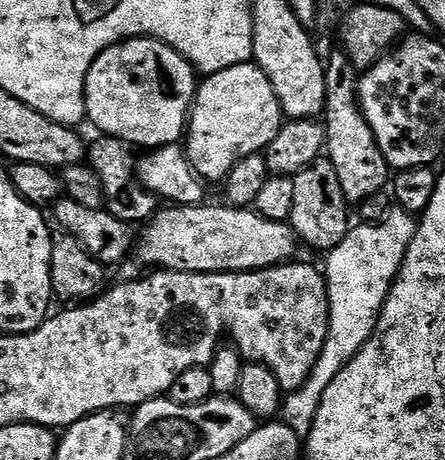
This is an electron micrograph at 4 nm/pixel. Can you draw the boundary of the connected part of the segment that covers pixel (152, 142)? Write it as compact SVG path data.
M134 38L132 40L122 40L119 44L113 44L105 52L99 53L97 60L91 66L87 74L85 83L85 111L87 113L88 123L93 123L98 128L98 133L106 136L113 136L117 140L124 140L130 146L138 144L141 150L152 150L163 148L167 144L178 143L186 135L187 125L189 123L189 114L193 111L193 98L197 94L197 85L199 83L198 73L192 64L188 64L176 50L167 46L162 40L150 40L148 38Z

